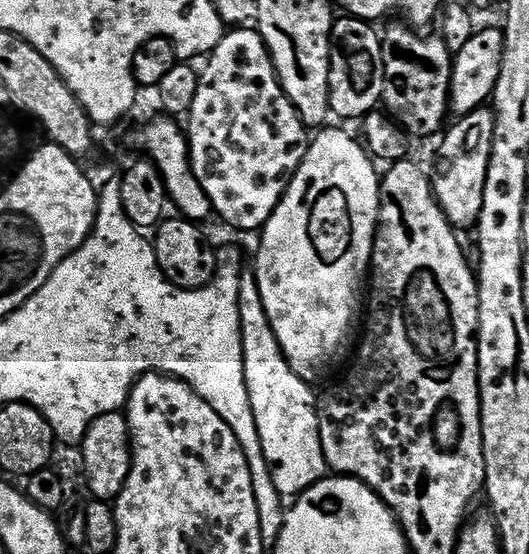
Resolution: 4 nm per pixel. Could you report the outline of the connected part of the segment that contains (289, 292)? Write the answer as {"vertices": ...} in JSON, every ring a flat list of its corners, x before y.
{"vertices":[[324,129,320,135,311,140,306,157,302,165,296,171,291,183,288,184,288,192,282,197,282,201,274,209,274,213,266,221,259,236,260,248,256,251,256,268,254,274,258,293,262,297,262,305,266,309,266,317,274,329,274,337,278,337,278,345,282,349,285,359,288,360,290,369,302,377,309,385,317,385,323,379,328,379,348,359,348,350,352,347,352,334,356,331,356,314,360,311,360,290,365,290,366,280,370,275,372,265,372,247,376,244,376,228,380,221,380,185,382,182,381,172,376,172,377,164,373,156,366,150,365,144,347,135,344,131,328,131]]}

